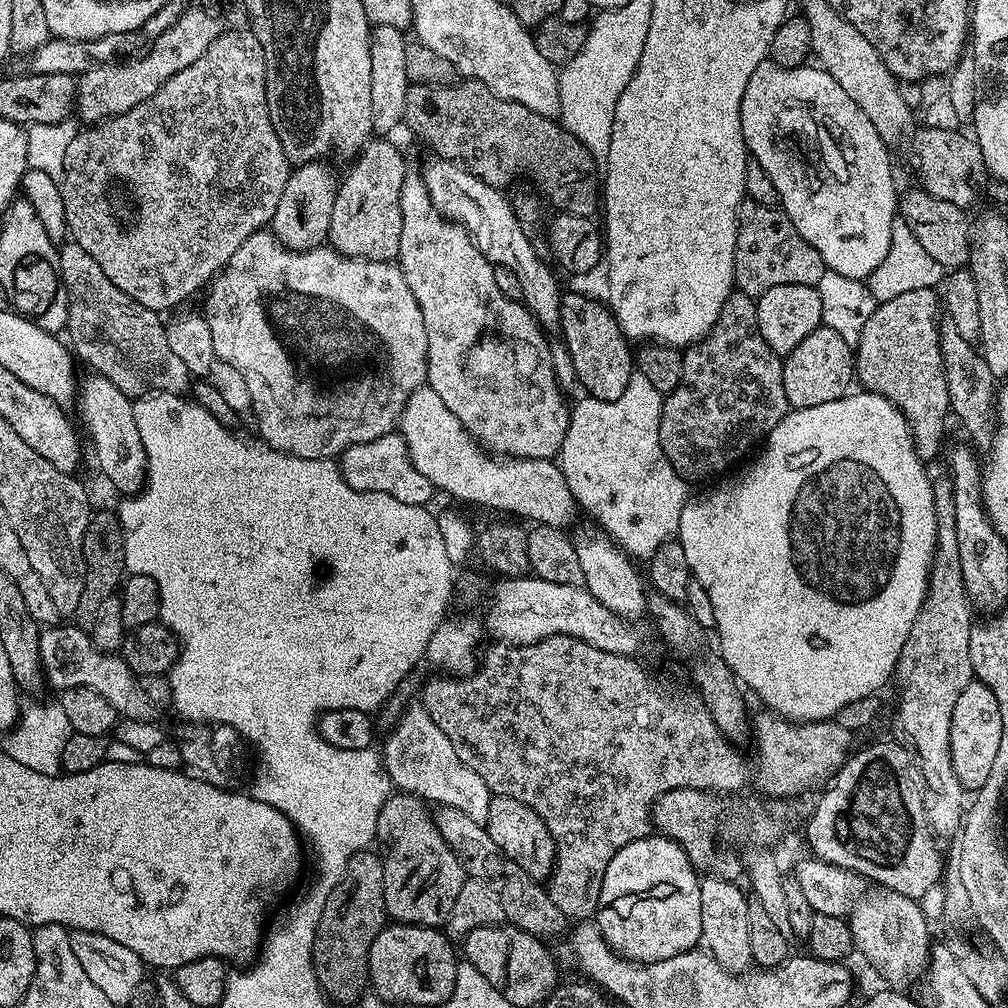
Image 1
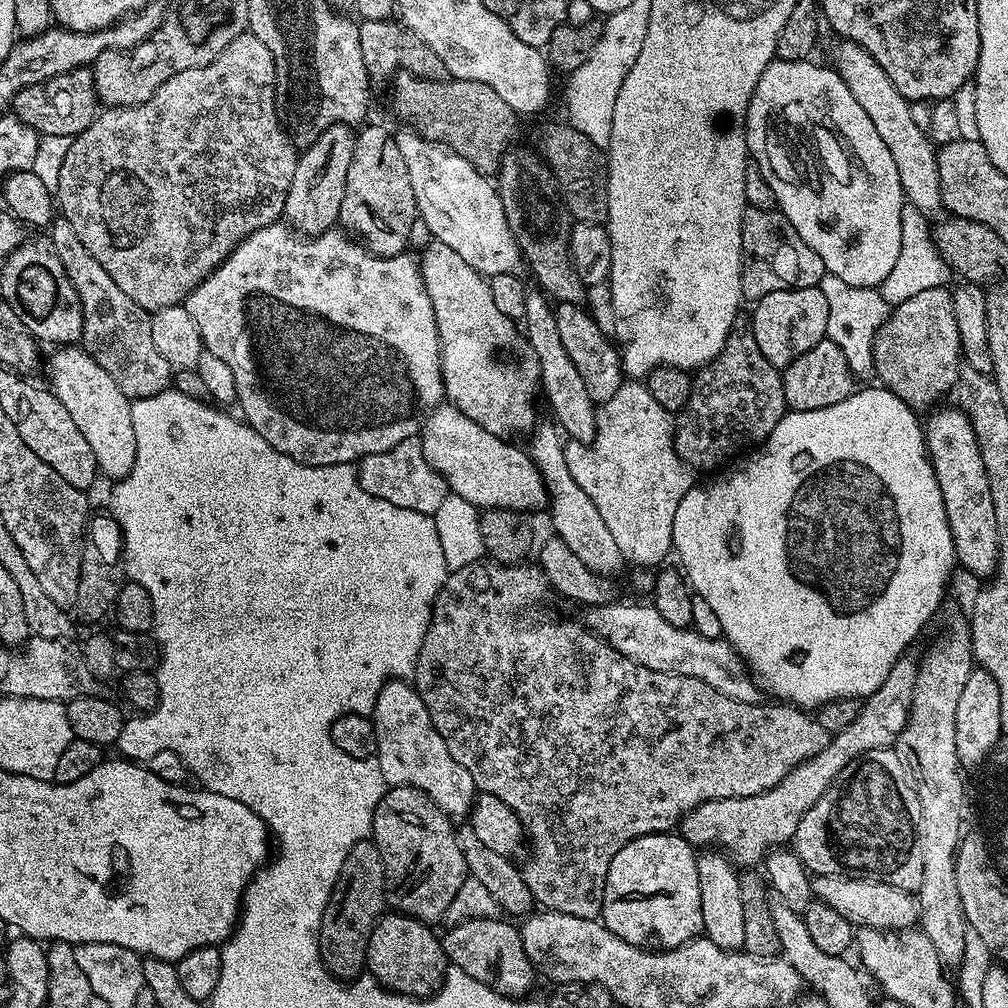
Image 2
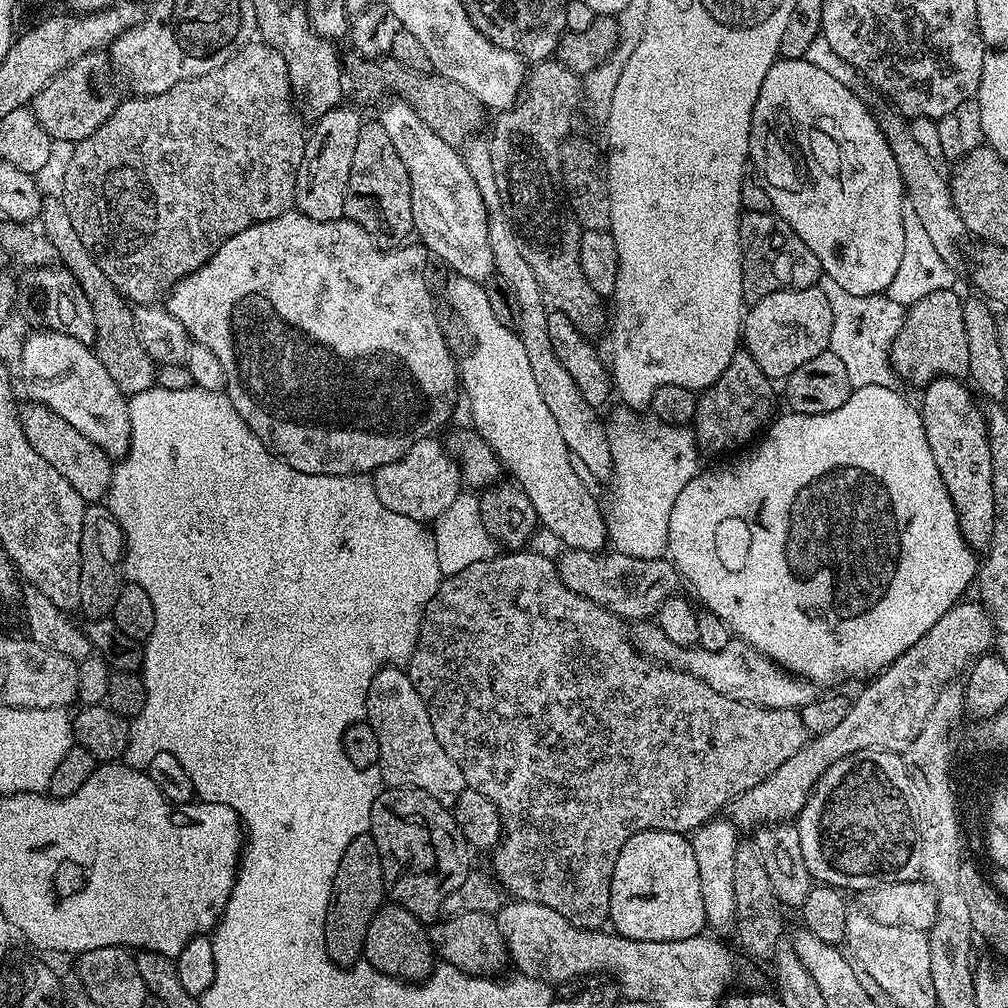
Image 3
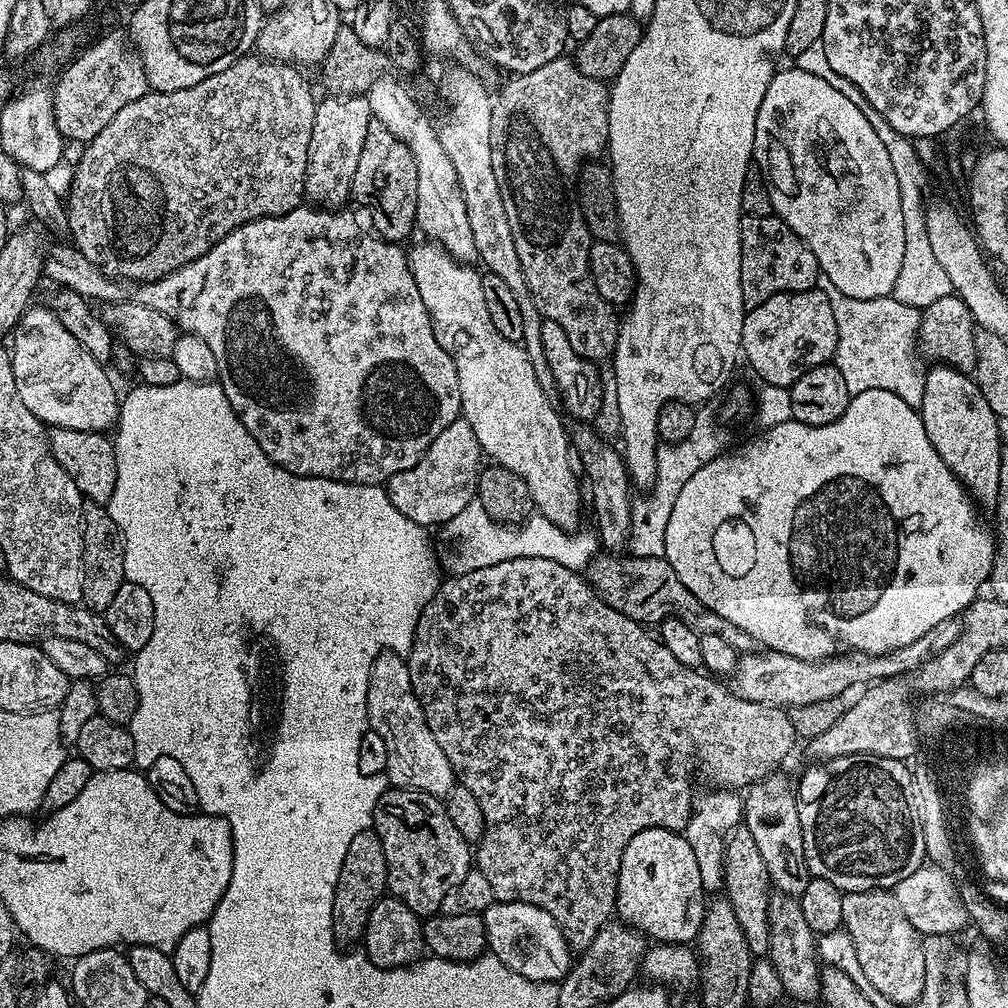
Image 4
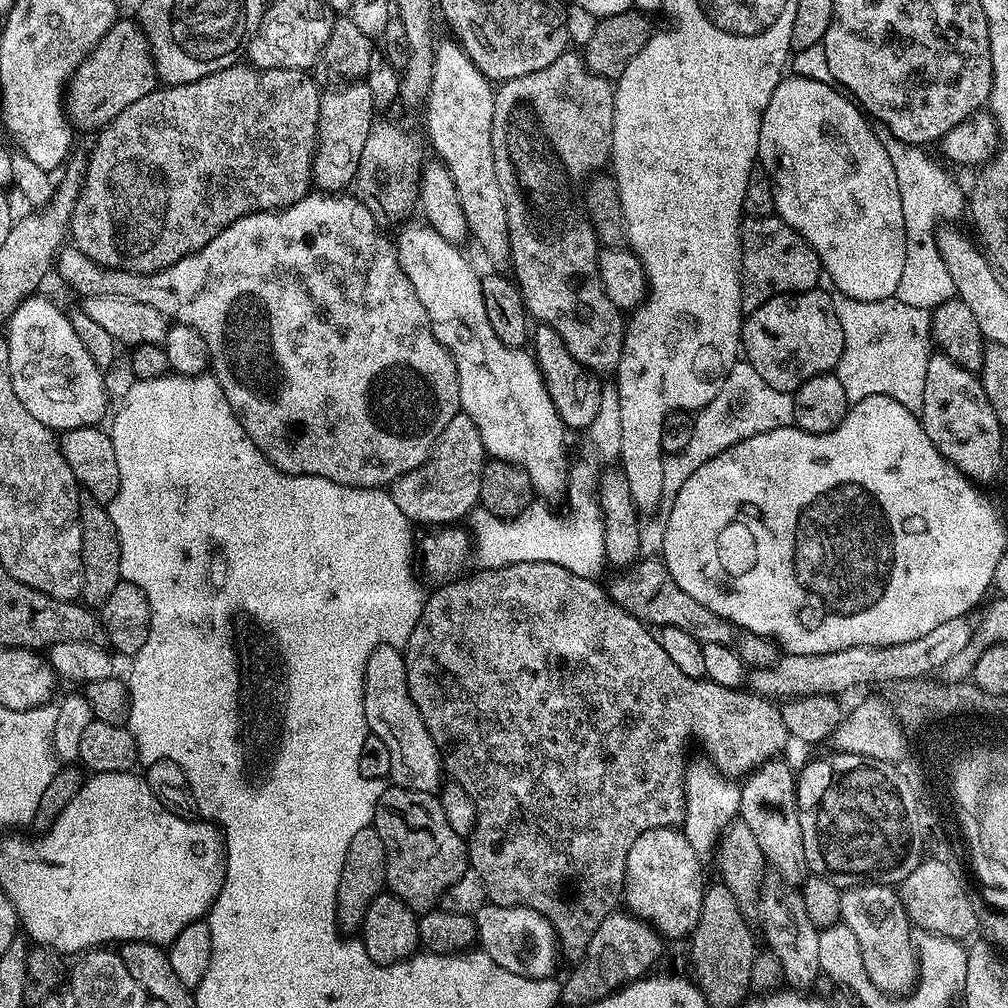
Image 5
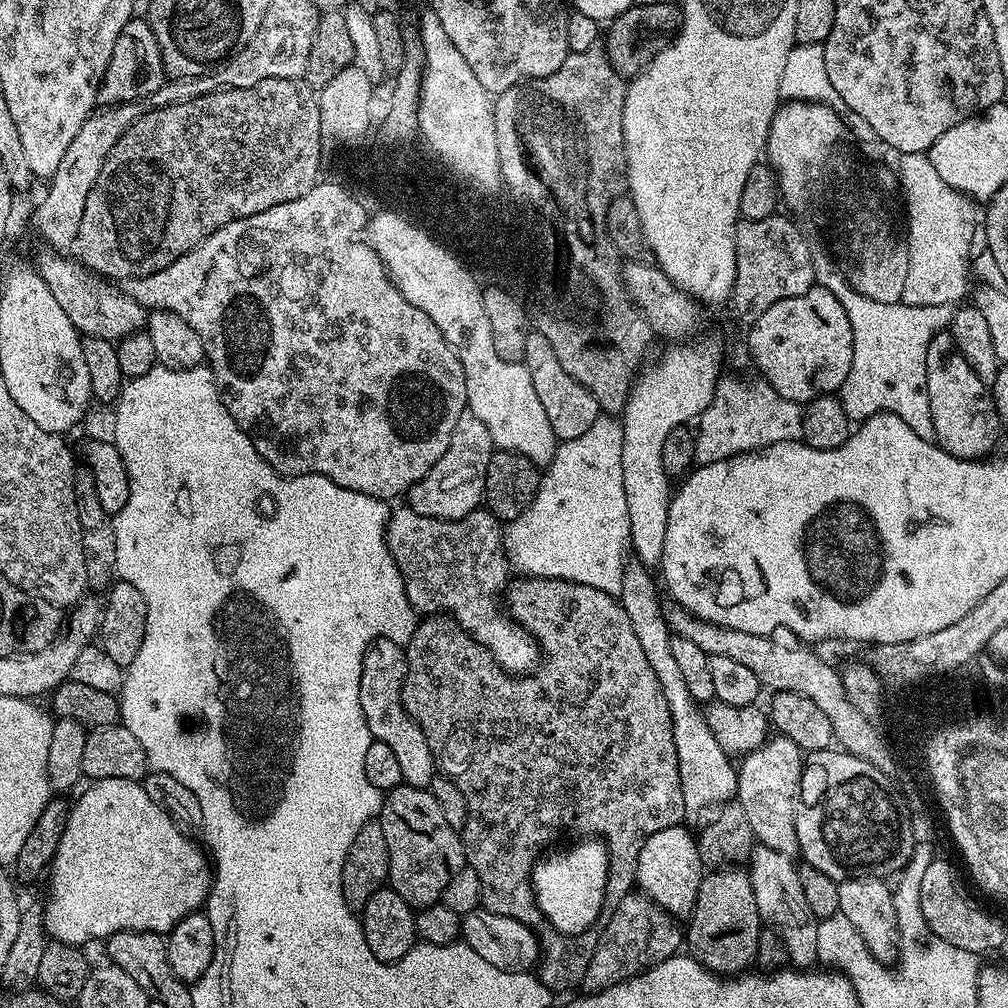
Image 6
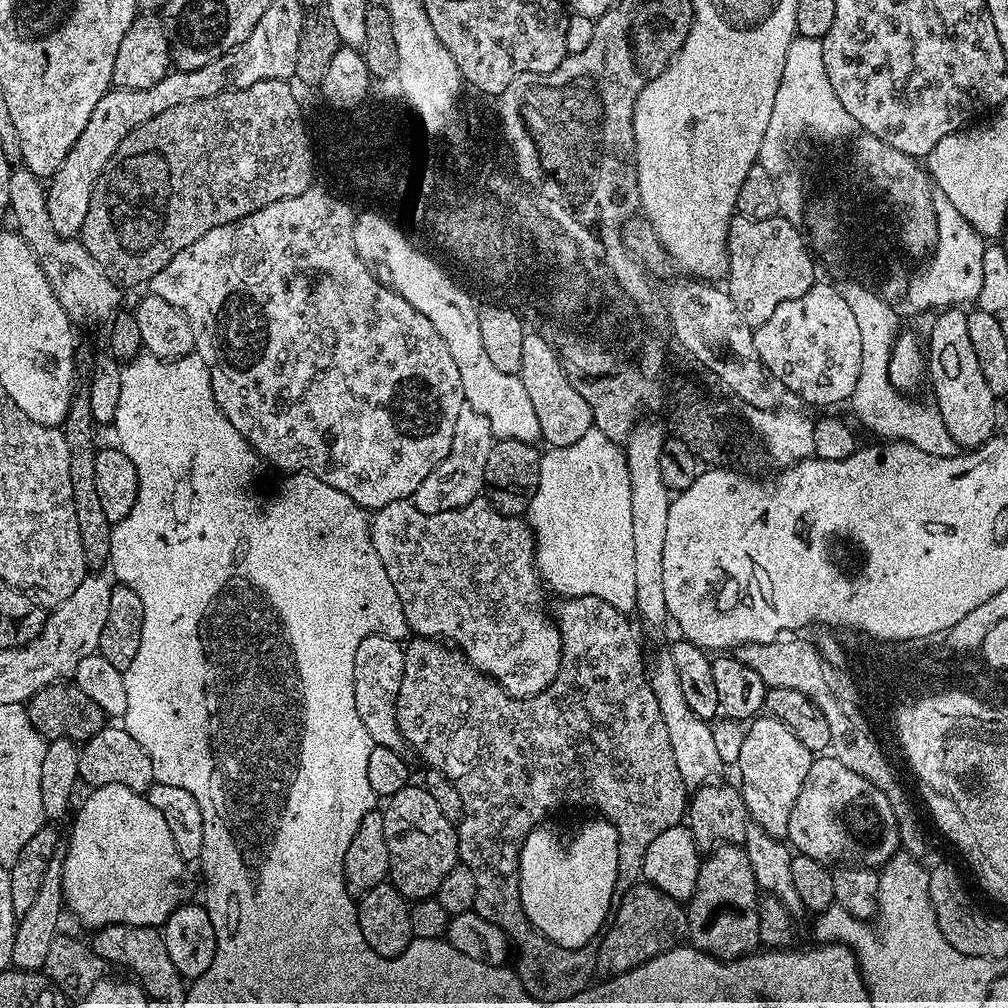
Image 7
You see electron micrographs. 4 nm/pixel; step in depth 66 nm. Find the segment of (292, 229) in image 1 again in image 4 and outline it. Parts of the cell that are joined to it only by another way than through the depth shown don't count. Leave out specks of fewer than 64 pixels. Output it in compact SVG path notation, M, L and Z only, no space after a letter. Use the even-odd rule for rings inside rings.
M339 94L325 95L325 100L321 99L316 105L316 113L314 114L314 130L310 134L310 150L308 151L308 161L306 162L306 186L304 187L304 195L313 205L319 206L325 210L336 210L341 206L349 203L352 194L352 179L354 178L354 170L358 170L358 157L362 154L362 145L366 142L366 130L368 125L373 123L374 117L370 110L370 102L367 95L358 96L341 96Z

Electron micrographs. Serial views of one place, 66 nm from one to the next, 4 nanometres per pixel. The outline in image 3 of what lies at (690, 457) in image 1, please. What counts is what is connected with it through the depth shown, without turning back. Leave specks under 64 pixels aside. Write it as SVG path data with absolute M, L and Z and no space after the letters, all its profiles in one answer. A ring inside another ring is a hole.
M746 350L736 351L718 382L699 393L694 421L697 445L705 453L732 452L735 448L751 445L772 423L777 411L778 392L772 388L775 388L773 381L758 368L758 362L754 362L752 355Z

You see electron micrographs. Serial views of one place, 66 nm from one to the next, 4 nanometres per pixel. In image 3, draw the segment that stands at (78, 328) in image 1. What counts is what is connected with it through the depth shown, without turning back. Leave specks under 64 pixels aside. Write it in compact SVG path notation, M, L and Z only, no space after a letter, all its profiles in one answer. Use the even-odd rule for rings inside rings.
M59 195L44 196L38 217L38 227L45 236L50 238L50 246L54 246L59 263L74 274L78 286L82 286L82 294L90 298L90 306L94 310L94 326L96 327L96 343L94 351L96 357L106 366L106 374L114 378L120 391L129 397L137 396L147 388L156 384L157 365L150 358L136 334L136 317L134 308L124 295L115 288L102 274L102 266L94 262L90 250L82 242L78 230L74 230L74 221L70 218L70 210L66 210L63 199Z

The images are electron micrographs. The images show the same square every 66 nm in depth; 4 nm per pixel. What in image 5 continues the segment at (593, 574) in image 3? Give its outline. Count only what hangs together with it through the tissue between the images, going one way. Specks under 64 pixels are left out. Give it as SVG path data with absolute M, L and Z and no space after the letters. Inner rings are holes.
M641 559L637 570L638 574L633 579L626 578L622 574L622 577L613 582L612 588L610 587L613 602L625 608L630 615L639 617L649 625L656 624L657 629L686 630L686 634L690 634L701 646L706 644L726 646L736 652L738 658L742 658L742 662L752 670L768 670L777 663L777 645L769 637L760 636L745 628L737 628L726 618L714 614L714 610L706 610L702 602L694 602L694 598L690 598L690 594L686 594L686 590L682 590L682 586L674 582L674 578L659 559Z

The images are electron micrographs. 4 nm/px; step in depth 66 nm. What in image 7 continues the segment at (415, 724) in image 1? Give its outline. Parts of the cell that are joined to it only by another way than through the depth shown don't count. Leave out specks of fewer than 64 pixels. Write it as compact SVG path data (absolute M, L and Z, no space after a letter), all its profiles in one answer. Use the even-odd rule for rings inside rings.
M367 636L354 654L354 706L366 734L370 734L375 746L386 746L398 753L405 751L406 745L398 730L396 703L398 690L402 686L404 673L404 648L401 641L390 640L387 636Z

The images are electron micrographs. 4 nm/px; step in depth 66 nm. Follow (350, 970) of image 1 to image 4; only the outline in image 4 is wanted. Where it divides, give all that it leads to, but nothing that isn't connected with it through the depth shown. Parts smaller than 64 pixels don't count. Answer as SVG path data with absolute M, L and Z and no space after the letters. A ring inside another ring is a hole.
M367 828L350 841L350 850L346 850L346 858L342 858L342 870L338 874L334 890L332 911L332 933L337 944L352 946L355 945L352 944L355 940L357 943L363 937L370 910L385 895L387 886L386 850L382 850L382 842L375 830Z

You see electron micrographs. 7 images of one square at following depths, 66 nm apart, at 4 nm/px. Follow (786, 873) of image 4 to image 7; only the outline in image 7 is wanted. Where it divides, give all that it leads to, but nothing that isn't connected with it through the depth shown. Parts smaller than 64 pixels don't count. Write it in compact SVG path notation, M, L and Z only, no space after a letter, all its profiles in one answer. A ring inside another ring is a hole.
M757 715L747 728L748 733L740 744L740 757L736 760L740 767L738 787L746 802L746 810L751 823L766 830L766 834L787 837L790 810L794 810L794 802L798 802L798 794L806 774L810 774L814 754L798 742L795 734L790 734L790 726L778 722L778 718L773 716Z

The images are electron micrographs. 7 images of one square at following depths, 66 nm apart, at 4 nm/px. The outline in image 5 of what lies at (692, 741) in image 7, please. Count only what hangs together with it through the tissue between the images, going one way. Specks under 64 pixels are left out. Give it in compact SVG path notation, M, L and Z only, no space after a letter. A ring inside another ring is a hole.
M711 759L687 761L684 769L684 818L682 831L686 842L702 858L715 849L720 833L740 815L740 784L716 767Z

